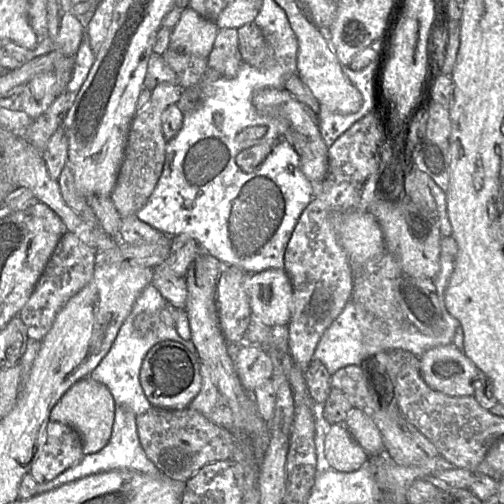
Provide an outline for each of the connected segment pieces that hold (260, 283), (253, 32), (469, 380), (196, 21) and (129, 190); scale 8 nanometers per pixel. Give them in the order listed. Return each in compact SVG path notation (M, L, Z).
M284 268L246 274L243 280L255 317L273 328L287 328L292 317L293 286Z
M254 21L237 30L238 48L243 62L258 69L266 69L275 61L272 46Z
M453 343L433 347L426 351L419 360L422 378L433 390L455 397L474 395L473 381L478 368Z
M187 7L172 30L169 47L177 52L207 58L218 30L215 22Z
M162 82L153 89L152 94L146 87L143 87L140 92L135 111L141 112L137 113L132 121L125 149L124 160L120 168L115 187L111 194L115 208L121 217L135 215L147 203L159 181L166 157L166 140L162 130L162 114L170 105L176 104L179 101L184 89L185 88L177 83Z

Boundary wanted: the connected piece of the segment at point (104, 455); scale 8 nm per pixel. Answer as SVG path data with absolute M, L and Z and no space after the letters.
M148 285L135 301L132 311L122 324L112 347L89 375L93 380L107 386L114 397L115 420L108 443L95 453L85 454L78 464L68 468L53 480L38 484L37 494L50 491L65 483L92 474L119 469L134 470L156 478L164 476L147 457L138 435L138 418L152 407L140 382L142 363L147 353L155 345L163 341L179 342L199 359L200 357L195 344L180 337L175 326L159 327L156 331L141 334L136 330L134 320L140 313L157 313L164 309L168 304L169 302L153 285Z

